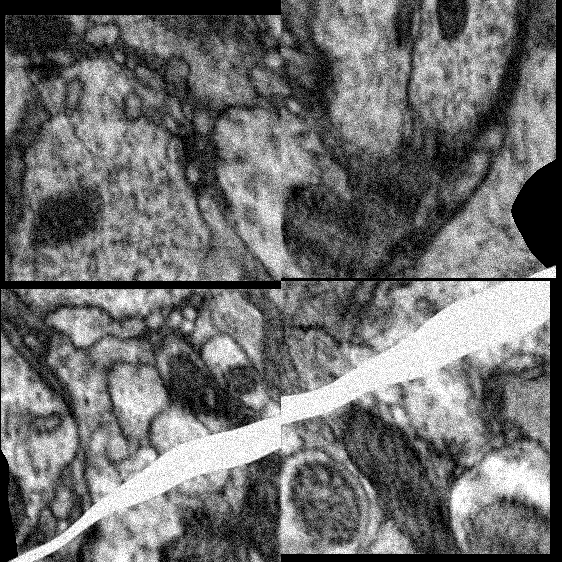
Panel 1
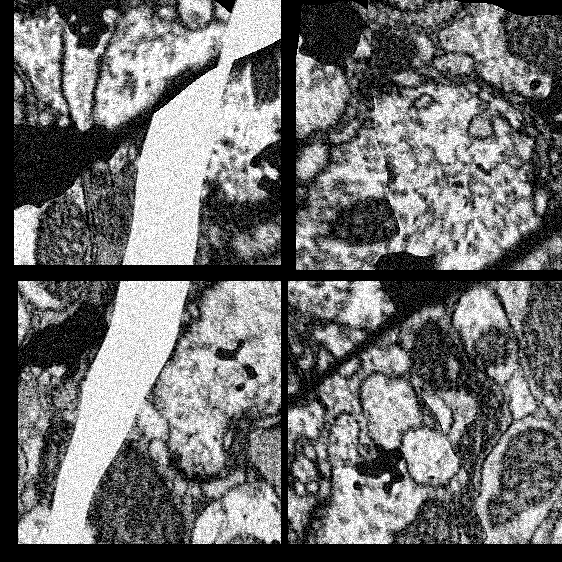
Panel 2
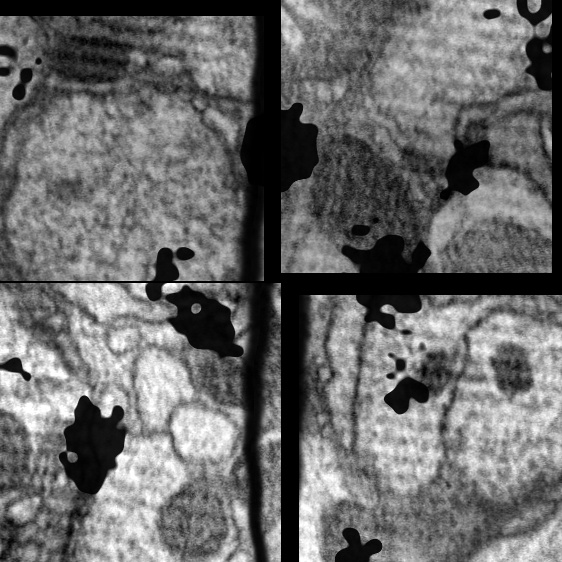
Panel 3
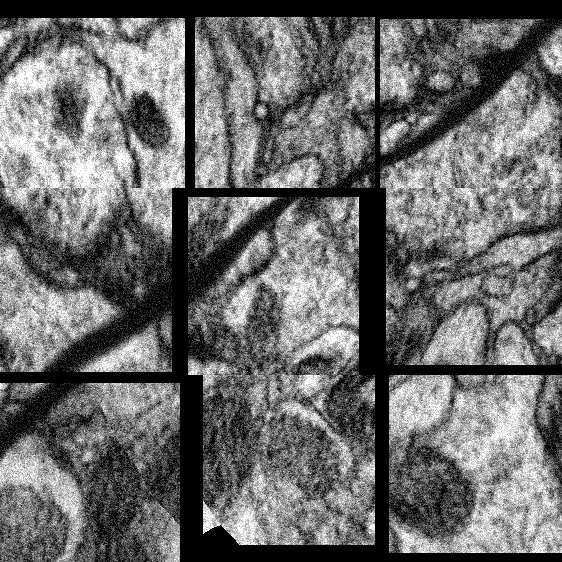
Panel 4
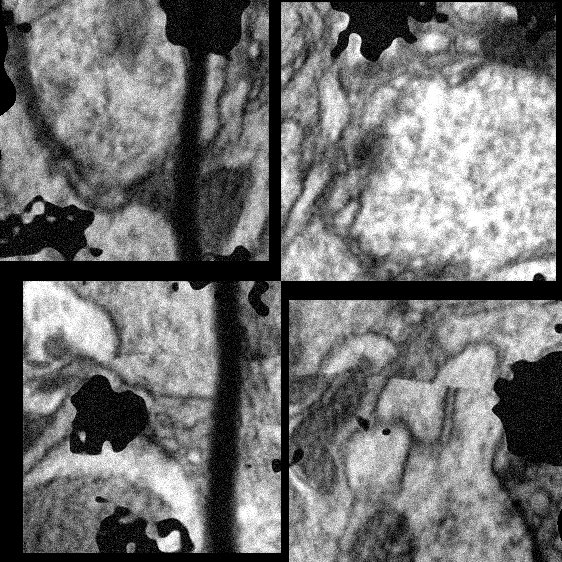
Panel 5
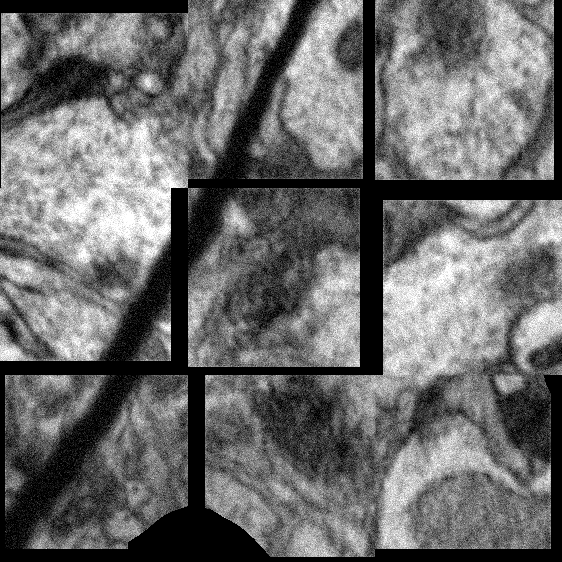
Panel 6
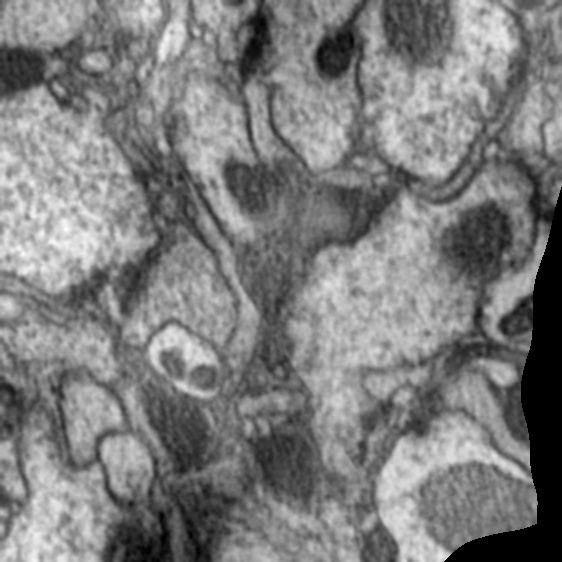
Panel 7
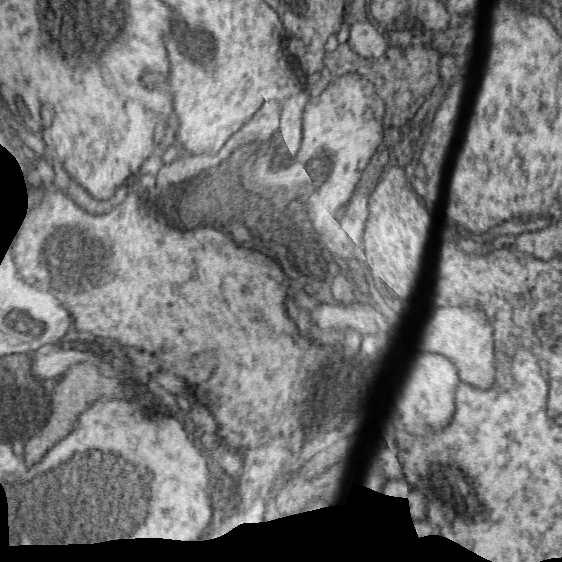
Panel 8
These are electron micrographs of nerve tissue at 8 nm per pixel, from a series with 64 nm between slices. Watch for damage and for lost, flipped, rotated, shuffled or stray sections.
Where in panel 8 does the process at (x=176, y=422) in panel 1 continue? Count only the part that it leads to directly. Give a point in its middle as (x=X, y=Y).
(x=420, y=395)

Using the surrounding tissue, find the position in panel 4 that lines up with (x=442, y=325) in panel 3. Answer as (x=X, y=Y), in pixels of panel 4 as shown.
(x=130, y=59)

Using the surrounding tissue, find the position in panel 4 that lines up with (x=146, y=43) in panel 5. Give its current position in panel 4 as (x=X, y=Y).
(x=88, y=109)

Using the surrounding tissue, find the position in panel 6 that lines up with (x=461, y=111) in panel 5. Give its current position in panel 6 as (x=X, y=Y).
(x=116, y=142)

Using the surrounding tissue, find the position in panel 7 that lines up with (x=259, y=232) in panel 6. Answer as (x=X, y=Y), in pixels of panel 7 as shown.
(x=267, y=243)

